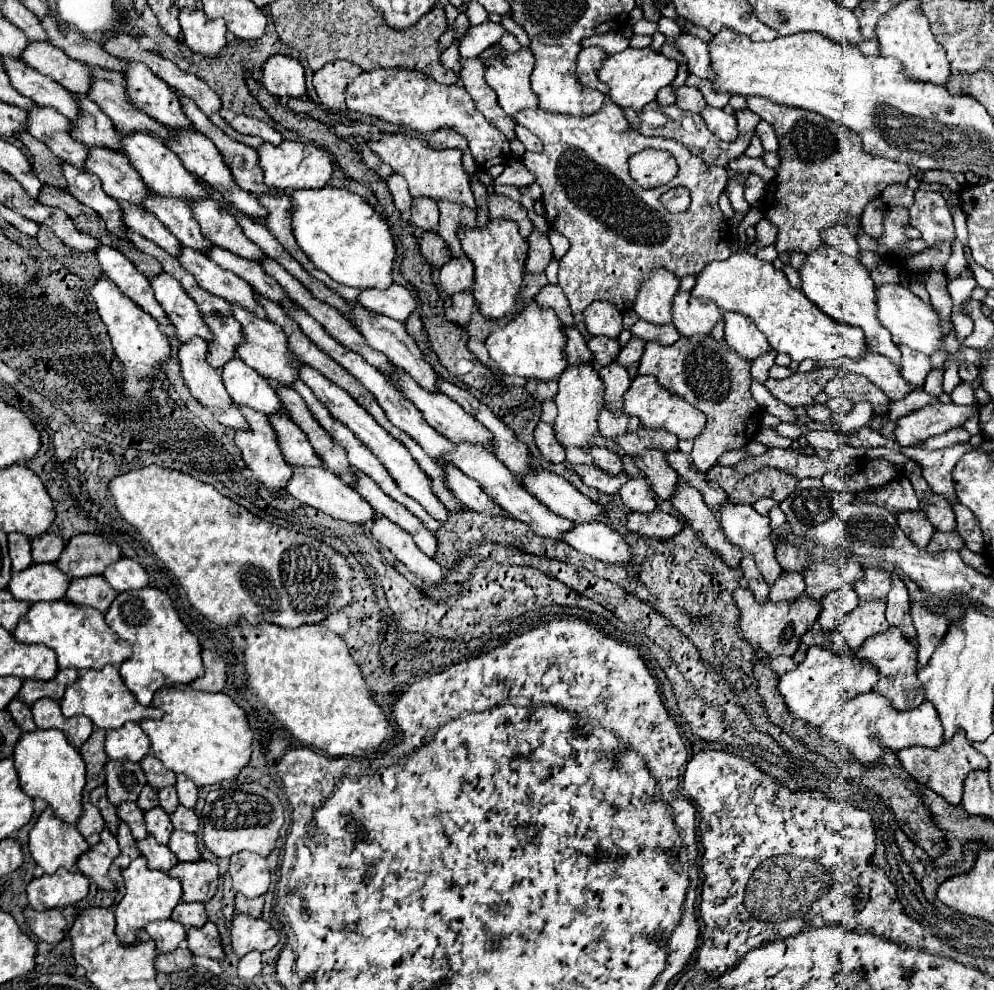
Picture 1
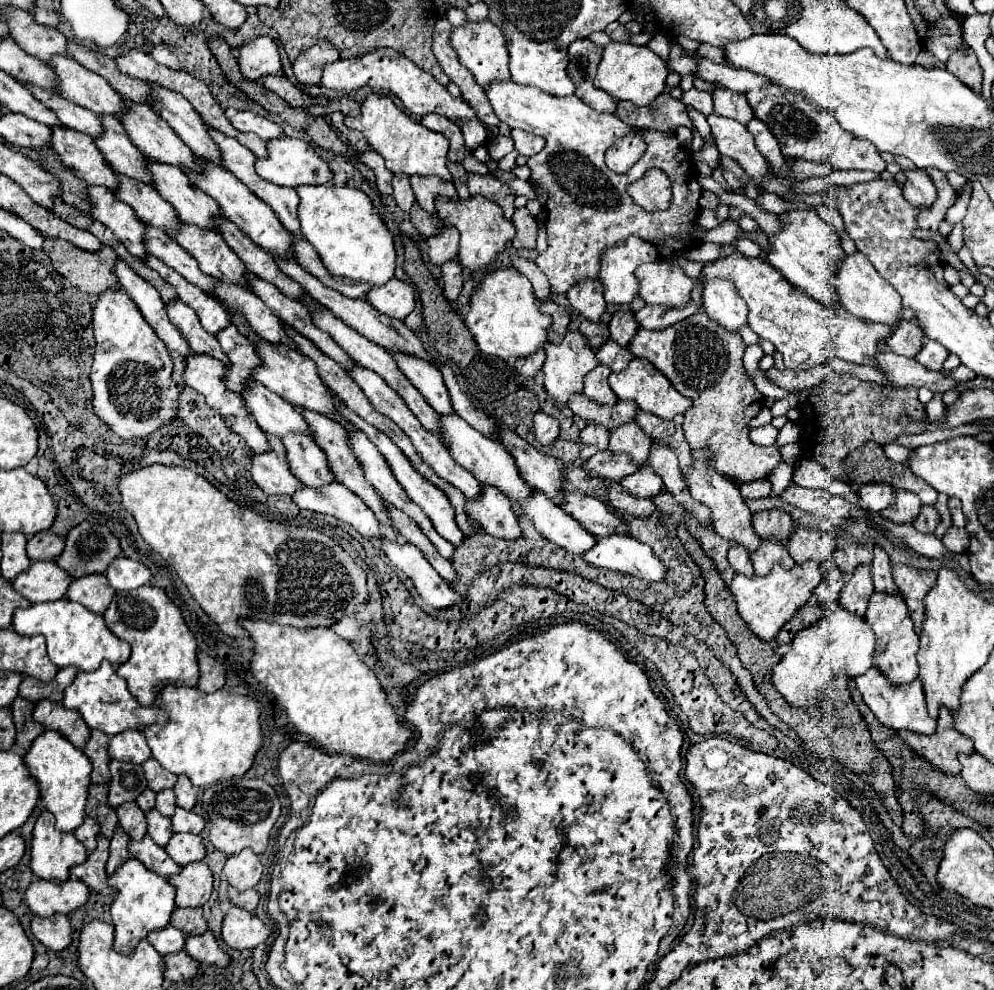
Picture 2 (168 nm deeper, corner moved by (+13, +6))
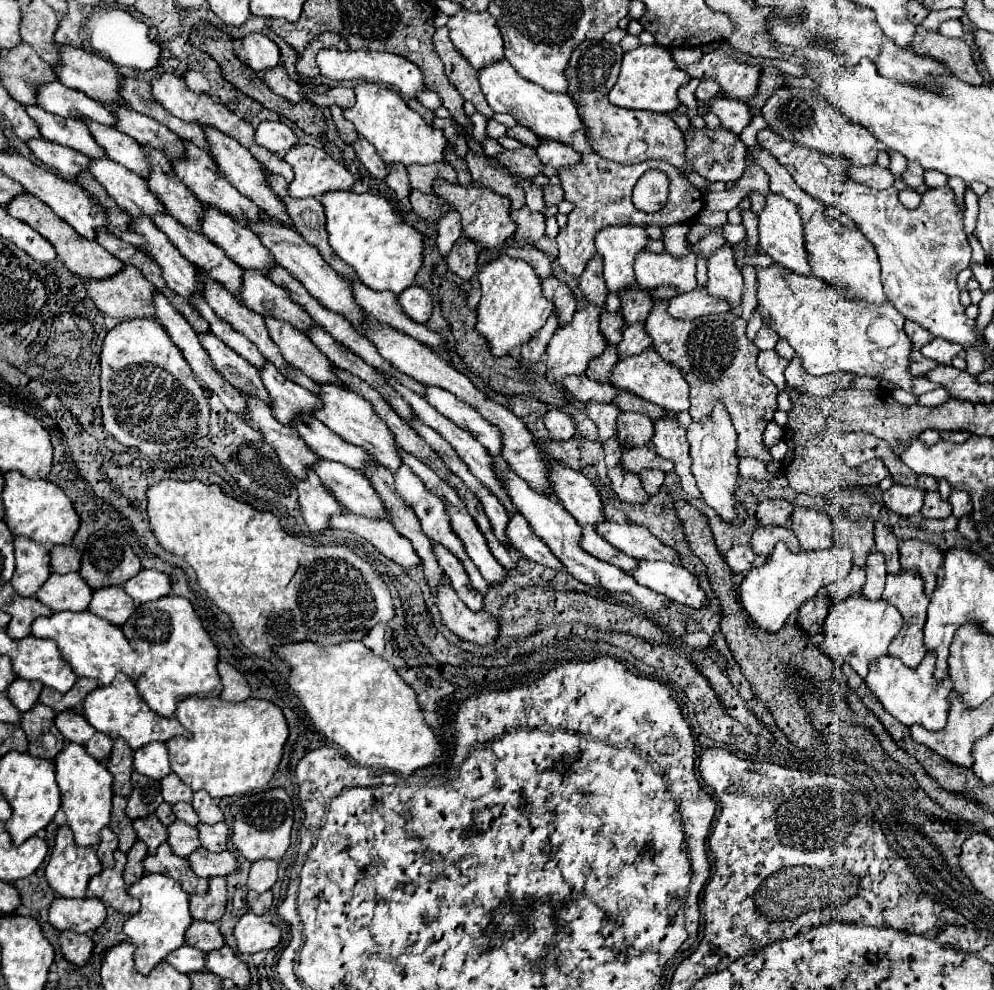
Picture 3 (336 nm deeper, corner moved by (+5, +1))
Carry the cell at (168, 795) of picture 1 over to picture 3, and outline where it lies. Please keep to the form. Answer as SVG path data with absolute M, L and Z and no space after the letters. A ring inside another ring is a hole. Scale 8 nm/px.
M177 803L177 805L173 805L173 813L177 815L177 819L185 821L187 825L195 827L199 823L199 817L197 817L195 809L191 807L191 803Z

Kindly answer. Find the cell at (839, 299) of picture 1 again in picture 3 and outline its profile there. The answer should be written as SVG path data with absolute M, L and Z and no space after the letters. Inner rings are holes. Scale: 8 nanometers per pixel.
M771 191L765 195L765 199L767 199L767 203L759 213L759 247L767 255L771 255L777 265L791 269L793 273L811 275L807 251L803 245L803 223L797 213L797 205L777 193L771 193Z

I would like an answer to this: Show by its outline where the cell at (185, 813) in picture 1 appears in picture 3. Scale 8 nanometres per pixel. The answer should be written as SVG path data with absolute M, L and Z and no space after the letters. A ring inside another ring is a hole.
M217 823L217 825L199 825L199 833L201 833L201 845L207 851L219 853L227 849L227 835L229 829L225 823Z

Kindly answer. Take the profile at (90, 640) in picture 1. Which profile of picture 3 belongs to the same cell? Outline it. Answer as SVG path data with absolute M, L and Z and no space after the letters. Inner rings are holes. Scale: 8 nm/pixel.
M83 611L83 613L53 613L51 617L39 617L33 623L33 635L43 639L53 639L61 647L65 659L79 677L97 679L101 685L109 685L117 673L125 673L131 679L139 679L145 673L139 655L125 639L121 627L111 625L109 621Z

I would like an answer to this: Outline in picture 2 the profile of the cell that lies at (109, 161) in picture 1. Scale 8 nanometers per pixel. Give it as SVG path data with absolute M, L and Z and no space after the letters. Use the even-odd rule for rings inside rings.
M115 172L117 176L117 188L113 188L113 196L119 198L121 202L129 204L137 218L141 222L149 222L153 226L157 226L159 230L171 230L177 228L179 220L177 220L177 212L173 210L173 206L169 206L169 202L165 202L157 190L153 190L153 186L139 182L135 178L123 176L119 172Z

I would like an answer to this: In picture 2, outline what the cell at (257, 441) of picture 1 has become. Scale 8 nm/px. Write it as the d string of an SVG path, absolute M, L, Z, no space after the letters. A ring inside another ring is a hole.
M265 432L269 450L251 456L251 478L265 494L293 494L301 482L291 474L281 438Z

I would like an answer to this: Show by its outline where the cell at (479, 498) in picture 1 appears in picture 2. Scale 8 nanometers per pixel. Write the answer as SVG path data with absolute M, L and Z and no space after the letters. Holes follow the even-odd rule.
M481 484L477 498L465 498L465 512L475 520L475 524L497 538L521 536L521 526L509 498L495 486Z

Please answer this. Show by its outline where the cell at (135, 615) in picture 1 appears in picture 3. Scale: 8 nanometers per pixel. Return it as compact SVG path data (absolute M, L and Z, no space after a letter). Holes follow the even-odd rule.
M167 595L153 603L143 603L121 627L133 647L153 649L149 671L135 681L139 695L161 717L173 717L177 703L187 697L219 697L223 691L217 671L219 651L201 625L193 605L185 597Z

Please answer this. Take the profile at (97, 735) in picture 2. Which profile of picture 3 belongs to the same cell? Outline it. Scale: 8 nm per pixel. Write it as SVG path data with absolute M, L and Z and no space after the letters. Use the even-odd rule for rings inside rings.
M115 739L111 759L107 759L107 767L113 773L113 793L121 797L129 797L133 791L131 771L133 771L133 749L123 741Z

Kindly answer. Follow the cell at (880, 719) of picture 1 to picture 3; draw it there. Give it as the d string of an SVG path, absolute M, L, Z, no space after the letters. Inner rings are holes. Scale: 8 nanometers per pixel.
M927 653L921 665L915 669L909 669L901 663L901 659L893 655L881 655L879 659L873 659L869 663L869 673L865 677L867 687L877 695L877 699L883 703L883 707L903 725L911 727L913 723L923 725L929 731L941 731L947 723L949 713L949 693L953 689L953 681L947 675L945 679L935 679L935 657L933 653Z

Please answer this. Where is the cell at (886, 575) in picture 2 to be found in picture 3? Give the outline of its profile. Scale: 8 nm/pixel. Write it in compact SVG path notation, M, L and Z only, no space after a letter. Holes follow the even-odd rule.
M881 521L875 523L875 547L885 555L885 563L887 563L887 571L889 573L897 573L897 569L901 569L899 565L899 541L893 535L893 531L883 525Z

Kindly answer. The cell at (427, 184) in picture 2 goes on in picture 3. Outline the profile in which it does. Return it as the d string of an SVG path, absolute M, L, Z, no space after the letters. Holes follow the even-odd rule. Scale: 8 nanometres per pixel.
M445 161L441 163L431 163L431 165L409 165L407 167L407 173L409 173L409 183L413 189L419 189L419 191L433 191L431 189L431 183L433 179L441 177L441 179L447 179L449 183L457 183L457 175L453 171L453 167Z

